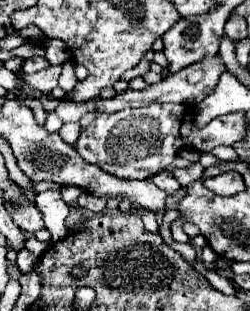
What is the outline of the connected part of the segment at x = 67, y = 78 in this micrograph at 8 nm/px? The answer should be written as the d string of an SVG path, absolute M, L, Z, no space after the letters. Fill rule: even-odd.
M64 62L64 64L62 64L62 74L60 74L58 86L60 86L64 92L68 92L68 90L72 90L72 88L76 86L76 82L78 82L78 78L76 78L76 74L74 74L72 64L70 64L70 62Z

